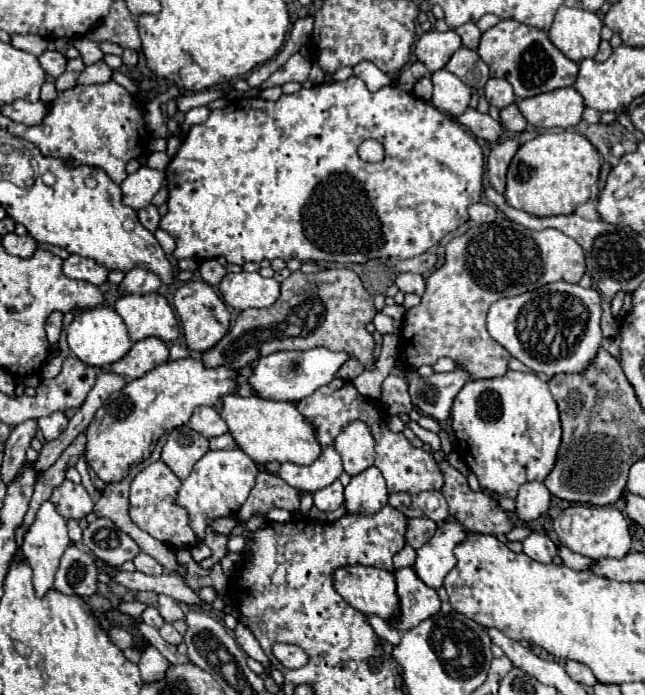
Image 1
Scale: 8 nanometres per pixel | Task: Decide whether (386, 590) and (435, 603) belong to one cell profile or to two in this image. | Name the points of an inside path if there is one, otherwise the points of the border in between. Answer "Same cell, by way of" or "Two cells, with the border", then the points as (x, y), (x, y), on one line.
Two cells, with the border (389, 623), (395, 621), (400, 614), (400, 600), (399, 595), (397, 594), (397, 585), (395, 582), (394, 573)

